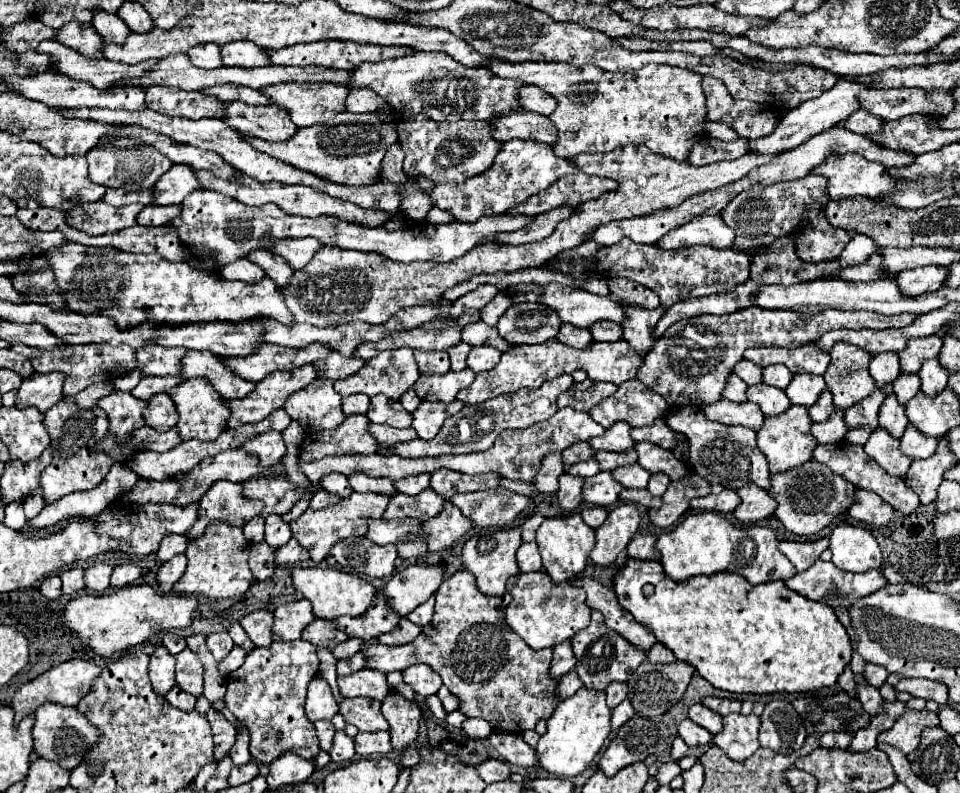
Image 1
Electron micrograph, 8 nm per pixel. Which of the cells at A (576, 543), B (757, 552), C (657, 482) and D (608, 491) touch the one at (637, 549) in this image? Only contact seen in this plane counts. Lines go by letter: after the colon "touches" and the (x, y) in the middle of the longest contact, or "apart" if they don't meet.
A: apart
B: touches (656, 548)
C: apart
D: apart

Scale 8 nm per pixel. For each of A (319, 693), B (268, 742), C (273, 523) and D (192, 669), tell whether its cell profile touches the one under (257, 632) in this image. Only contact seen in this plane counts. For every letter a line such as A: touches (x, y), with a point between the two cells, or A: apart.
A: apart
B: touches (265, 646)
C: apart
D: apart

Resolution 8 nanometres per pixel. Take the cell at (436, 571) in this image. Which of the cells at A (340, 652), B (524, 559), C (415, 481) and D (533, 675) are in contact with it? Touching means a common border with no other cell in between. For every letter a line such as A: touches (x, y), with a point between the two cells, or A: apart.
A: apart
B: apart
C: apart
D: touches (439, 586)

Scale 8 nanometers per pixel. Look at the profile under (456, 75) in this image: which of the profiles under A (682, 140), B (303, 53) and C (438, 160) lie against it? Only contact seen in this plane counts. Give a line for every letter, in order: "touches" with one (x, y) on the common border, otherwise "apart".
A: touches (502, 76)
B: touches (381, 60)
C: touches (447, 121)

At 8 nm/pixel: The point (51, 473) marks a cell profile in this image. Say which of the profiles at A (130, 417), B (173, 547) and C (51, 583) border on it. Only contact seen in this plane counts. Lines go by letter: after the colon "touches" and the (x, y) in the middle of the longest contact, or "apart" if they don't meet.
A: touches (104, 410)
B: apart
C: apart

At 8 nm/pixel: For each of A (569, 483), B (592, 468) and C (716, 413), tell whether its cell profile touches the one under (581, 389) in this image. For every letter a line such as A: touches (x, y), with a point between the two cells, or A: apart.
A: apart
B: apart
C: apart

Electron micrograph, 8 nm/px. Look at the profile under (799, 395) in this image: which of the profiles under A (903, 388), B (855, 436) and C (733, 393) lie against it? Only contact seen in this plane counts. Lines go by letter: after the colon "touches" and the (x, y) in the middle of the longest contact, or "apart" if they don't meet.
A: apart
B: apart
C: apart

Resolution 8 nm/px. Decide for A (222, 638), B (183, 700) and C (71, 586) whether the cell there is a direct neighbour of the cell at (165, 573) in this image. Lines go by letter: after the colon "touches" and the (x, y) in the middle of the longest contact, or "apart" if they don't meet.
A: apart
B: apart
C: apart

